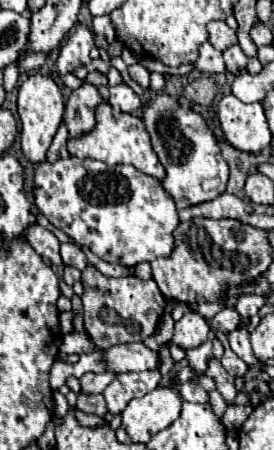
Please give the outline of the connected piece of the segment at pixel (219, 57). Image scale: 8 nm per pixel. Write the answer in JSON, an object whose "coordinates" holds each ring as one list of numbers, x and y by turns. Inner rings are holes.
{"coordinates":[[205,41,201,45,201,51,199,51,199,59,195,61,195,67,199,71,205,71,205,73,225,73,225,63,223,63,223,53,217,51,215,47,211,47,209,41]]}

